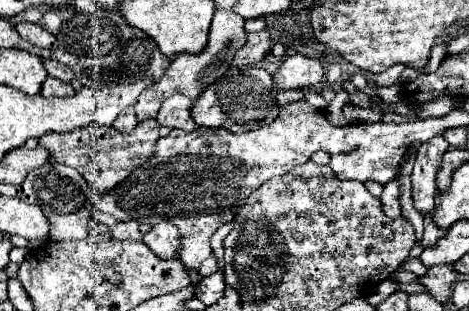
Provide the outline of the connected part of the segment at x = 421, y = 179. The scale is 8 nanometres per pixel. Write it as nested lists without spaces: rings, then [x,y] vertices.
[[[436,136],[423,143],[417,150],[414,171],[412,171],[412,201],[418,213],[428,215],[434,207],[434,175],[442,155],[449,144],[442,136]]]

